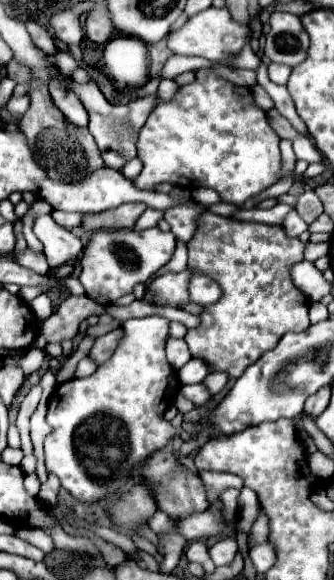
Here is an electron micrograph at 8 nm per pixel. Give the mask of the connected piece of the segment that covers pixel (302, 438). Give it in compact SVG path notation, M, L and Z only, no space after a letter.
M296 419L296 421L294 421L294 427L296 427L296 443L298 443L298 447L300 447L306 455L312 455L314 451L318 451L318 447L316 447L314 439L304 431L304 427L302 427L302 421L300 421L300 419Z

